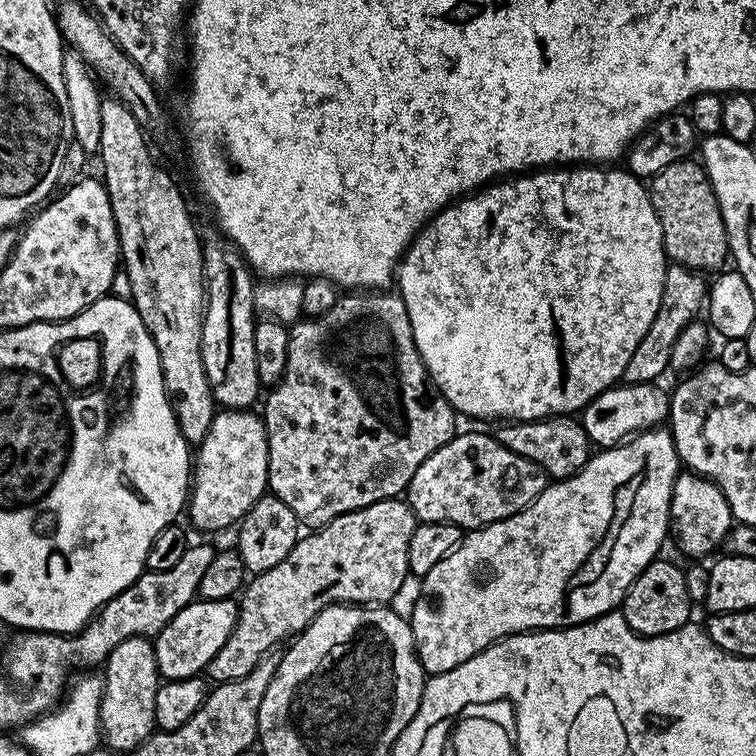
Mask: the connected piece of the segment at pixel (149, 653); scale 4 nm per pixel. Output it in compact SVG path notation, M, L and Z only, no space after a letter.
M135 636L114 646L104 661L104 693L100 703L102 740L113 753L130 754L156 728L154 694L160 689L162 677L156 661L156 646L149 637Z

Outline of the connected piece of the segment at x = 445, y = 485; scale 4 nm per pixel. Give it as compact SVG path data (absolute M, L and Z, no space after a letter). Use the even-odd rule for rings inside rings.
M464 432L452 437L450 442L446 442L446 446L442 446L438 450L434 450L434 454L430 454L430 458L426 458L426 462L422 462L422 466L418 466L418 470L414 470L414 478L410 478L406 489L406 499L412 507L412 512L416 515L417 521L420 522L450 522L454 526L465 530L475 530L483 528L485 524L493 524L499 520L510 518L514 514L518 514L523 508L527 508L529 504L533 504L538 498L538 494L542 494L542 490L548 487L550 480L545 476L542 469L537 464L530 462L521 456L515 456L510 450L506 450L506 446L502 446L496 441L495 435L484 432Z

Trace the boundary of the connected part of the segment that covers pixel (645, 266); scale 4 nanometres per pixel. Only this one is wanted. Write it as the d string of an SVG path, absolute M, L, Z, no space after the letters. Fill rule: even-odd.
M553 166L501 179L449 204L412 239L398 269L398 295L404 299L414 346L418 346L429 381L461 417L515 422L576 414L623 377L630 354L634 354L638 342L642 342L654 323L654 314L658 314L666 257L662 226L645 181L623 167L616 167L620 166Z

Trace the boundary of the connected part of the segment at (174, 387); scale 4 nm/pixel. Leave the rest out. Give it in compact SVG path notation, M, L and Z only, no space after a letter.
M104 98L101 102L102 114L102 136L98 160L104 167L102 179L104 188L108 191L108 197L112 203L112 213L114 214L114 222L116 223L116 233L120 239L120 259L122 261L122 272L128 275L128 288L132 291L130 295L131 304L138 310L138 314L142 318L142 322L146 326L146 330L150 334L150 338L154 342L154 346L158 350L158 358L162 366L162 378L164 379L164 388L168 391L168 398L172 402L172 409L176 415L176 421L180 427L180 433L184 435L184 439L189 445L198 446L204 438L206 438L206 430L210 430L210 422L216 416L218 405L212 396L212 387L206 378L206 370L202 362L202 322L204 321L204 246L202 236L196 233L196 224L192 221L192 216L188 213L188 204L184 201L184 196L180 193L178 185L172 181L172 176L164 168L159 168L156 165L157 157L154 155L153 149L150 147L149 141L146 139L144 132L140 129L140 123L134 118L134 114L130 114L128 107L115 98Z

